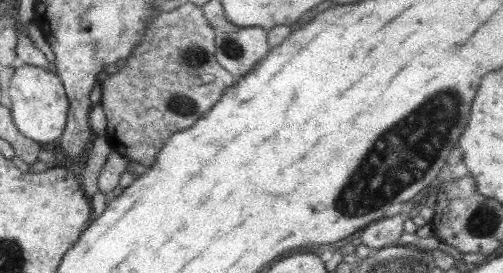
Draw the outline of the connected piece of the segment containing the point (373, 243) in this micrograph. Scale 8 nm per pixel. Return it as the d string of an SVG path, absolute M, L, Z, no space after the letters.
M405 213L373 221L363 228L360 242L369 246L371 250L387 247L387 244L388 246L389 244L401 244L399 238L405 231L403 223L405 223Z

